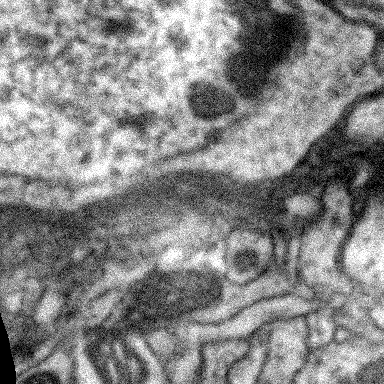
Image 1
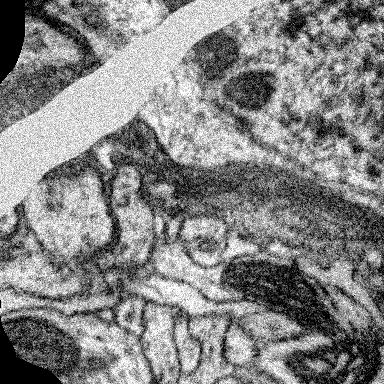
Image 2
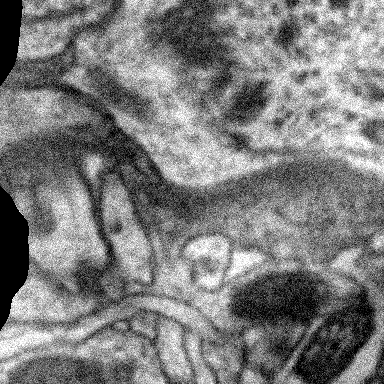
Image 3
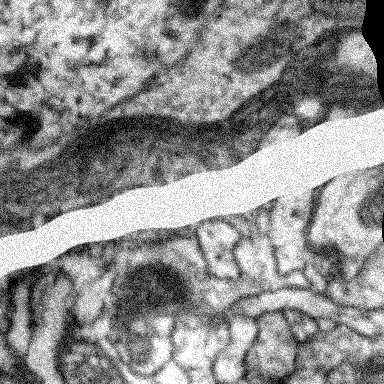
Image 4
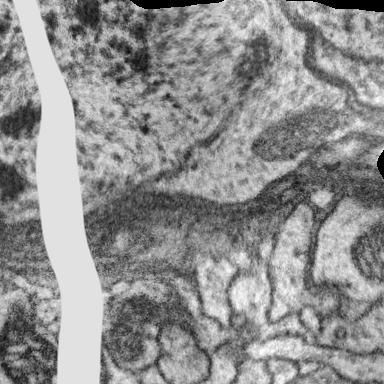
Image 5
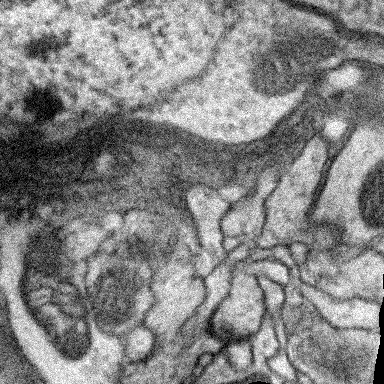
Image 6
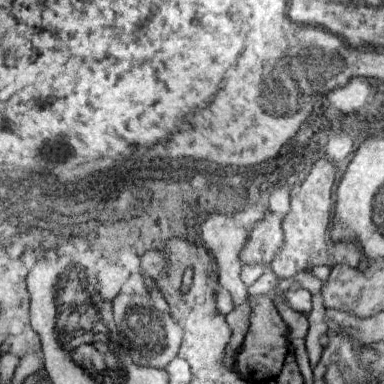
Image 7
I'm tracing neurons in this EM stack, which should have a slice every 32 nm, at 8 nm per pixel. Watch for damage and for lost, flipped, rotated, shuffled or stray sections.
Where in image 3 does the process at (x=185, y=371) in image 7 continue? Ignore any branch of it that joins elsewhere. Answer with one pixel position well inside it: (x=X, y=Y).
(x=252, y=383)

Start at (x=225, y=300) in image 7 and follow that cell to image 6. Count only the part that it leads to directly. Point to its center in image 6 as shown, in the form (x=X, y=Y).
(x=205, y=262)

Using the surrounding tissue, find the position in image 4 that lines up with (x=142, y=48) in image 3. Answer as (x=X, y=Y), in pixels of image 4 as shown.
(x=234, y=4)

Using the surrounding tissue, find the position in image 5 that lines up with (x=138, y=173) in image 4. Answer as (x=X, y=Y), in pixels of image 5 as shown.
(x=165, y=252)

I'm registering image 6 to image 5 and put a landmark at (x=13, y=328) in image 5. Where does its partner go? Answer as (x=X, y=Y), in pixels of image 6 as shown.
(x=36, y=269)

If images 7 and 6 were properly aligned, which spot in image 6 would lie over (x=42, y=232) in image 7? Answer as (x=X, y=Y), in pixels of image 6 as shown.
(x=20, y=189)

